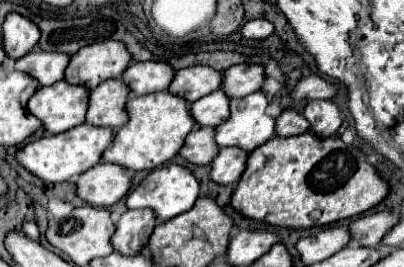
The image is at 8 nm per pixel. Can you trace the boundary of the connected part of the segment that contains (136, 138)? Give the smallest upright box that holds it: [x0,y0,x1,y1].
[101,90,195,172]

